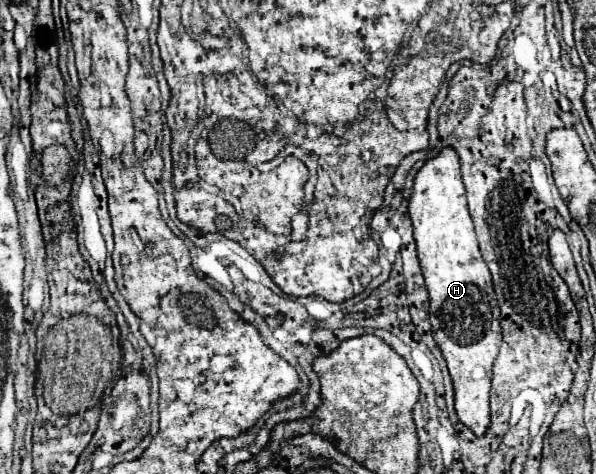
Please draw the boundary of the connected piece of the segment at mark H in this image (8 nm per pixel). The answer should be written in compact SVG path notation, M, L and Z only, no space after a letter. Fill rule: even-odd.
M444 148L420 168L414 178L408 214L414 226L422 276L430 294L432 336L442 350L456 390L456 414L464 426L476 436L482 436L490 424L488 392L492 364L502 344L500 310L490 270L478 250L466 206L466 190L460 180L460 162L452 148Z

